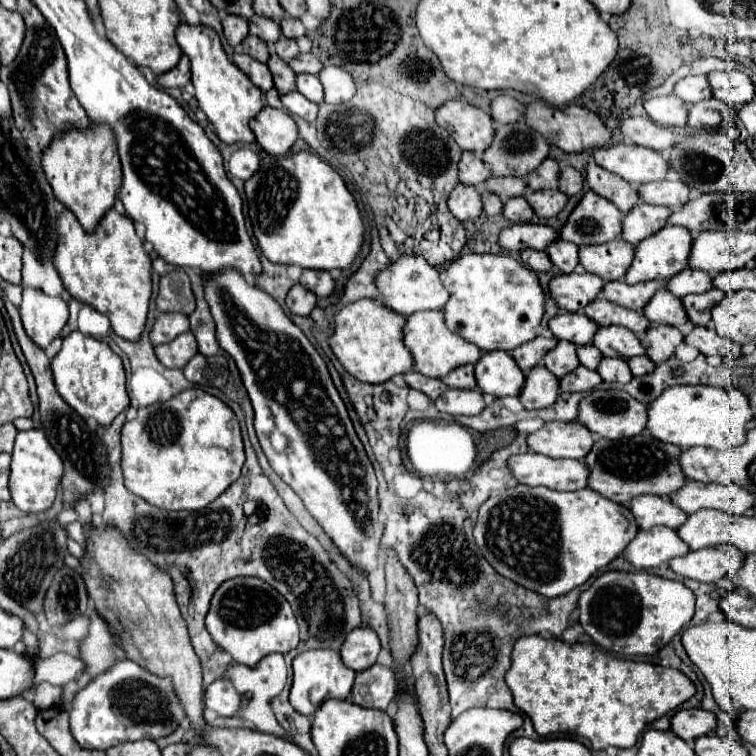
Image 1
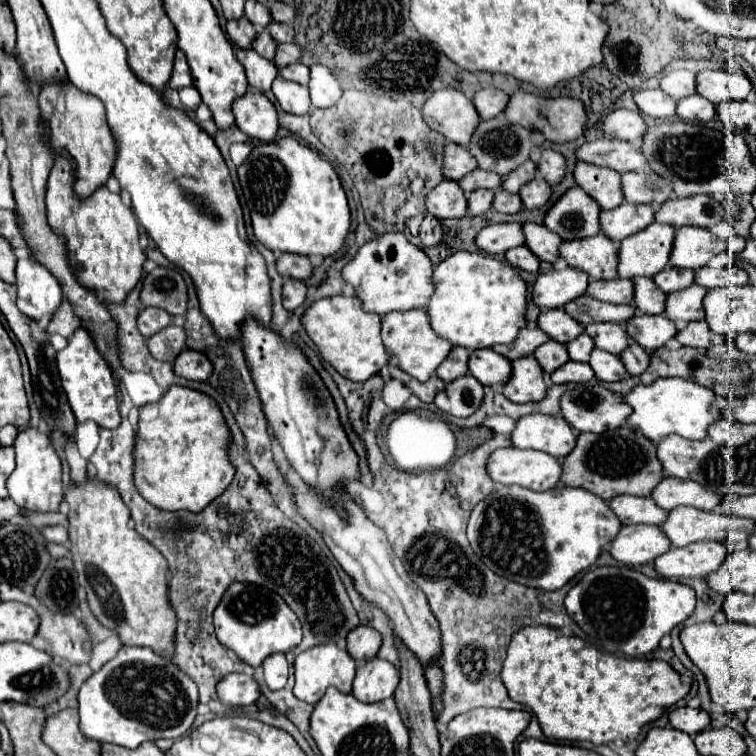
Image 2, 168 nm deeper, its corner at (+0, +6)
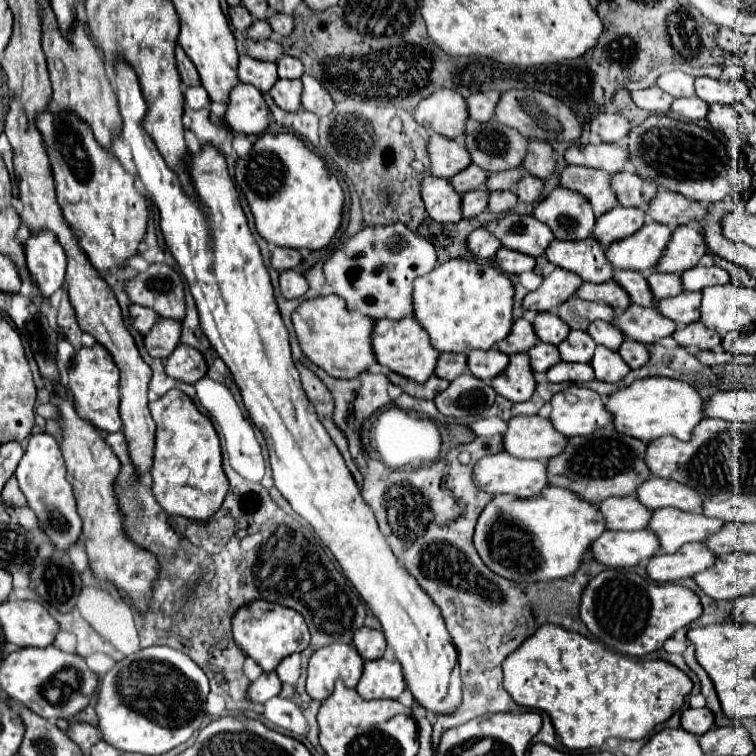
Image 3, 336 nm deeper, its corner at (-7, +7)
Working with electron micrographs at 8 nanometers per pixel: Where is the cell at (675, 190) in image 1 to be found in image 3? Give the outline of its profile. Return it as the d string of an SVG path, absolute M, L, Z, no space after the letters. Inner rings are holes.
M626 168L612 176L612 188L616 192L618 204L646 208L650 200L658 194L658 184L652 180L642 180L632 168Z

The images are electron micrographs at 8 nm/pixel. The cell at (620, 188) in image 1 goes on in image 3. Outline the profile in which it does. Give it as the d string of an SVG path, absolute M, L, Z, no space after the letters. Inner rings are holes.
M566 166L566 170L560 174L560 186L586 196L596 218L618 204L614 190L610 190L610 172L586 166Z

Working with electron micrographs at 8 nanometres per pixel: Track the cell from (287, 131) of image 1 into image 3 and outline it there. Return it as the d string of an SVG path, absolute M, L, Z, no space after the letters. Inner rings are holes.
M238 84L230 92L224 120L238 134L264 134L270 126L270 108L258 88Z

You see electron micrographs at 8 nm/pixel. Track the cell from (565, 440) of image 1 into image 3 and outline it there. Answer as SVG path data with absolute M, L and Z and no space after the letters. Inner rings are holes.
M514 416L508 420L508 432L504 434L504 448L512 456L532 458L548 462L566 448L566 436L554 432L548 418L540 416Z

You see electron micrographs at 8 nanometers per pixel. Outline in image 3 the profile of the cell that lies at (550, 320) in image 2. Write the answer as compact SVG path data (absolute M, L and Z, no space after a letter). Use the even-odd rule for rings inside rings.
M552 312L538 314L534 322L534 330L542 342L556 344L556 346L570 334L570 326L562 318L558 318L558 314Z

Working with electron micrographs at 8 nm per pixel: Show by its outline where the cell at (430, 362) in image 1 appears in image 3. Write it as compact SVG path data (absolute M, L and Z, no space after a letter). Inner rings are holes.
M412 316L402 320L378 320L372 330L372 346L380 364L402 376L408 376L418 384L426 382L434 374L440 356L440 352L434 352L430 338L426 336L426 332L422 332L422 328L418 328L418 320L414 320Z

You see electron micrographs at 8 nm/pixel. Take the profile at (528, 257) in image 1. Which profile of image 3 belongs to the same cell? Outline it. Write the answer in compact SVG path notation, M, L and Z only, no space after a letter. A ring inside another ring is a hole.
M502 248L502 252L496 254L496 262L506 274L522 274L534 270L536 266L536 260L532 256L524 256L522 252L514 252L510 248Z

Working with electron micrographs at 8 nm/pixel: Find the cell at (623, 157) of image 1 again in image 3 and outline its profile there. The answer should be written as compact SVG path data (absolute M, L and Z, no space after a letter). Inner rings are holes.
M586 144L586 146L570 146L564 154L568 164L588 166L588 168L602 168L610 174L620 172L628 160L630 152L626 152L620 144Z

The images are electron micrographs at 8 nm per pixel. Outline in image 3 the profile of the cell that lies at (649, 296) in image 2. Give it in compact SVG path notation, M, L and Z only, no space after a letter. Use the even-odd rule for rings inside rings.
M616 270L614 272L614 280L618 284L622 284L622 288L630 294L630 300L638 306L656 306L656 300L652 296L652 292L648 290L650 286L646 284L646 278L640 272L634 270Z

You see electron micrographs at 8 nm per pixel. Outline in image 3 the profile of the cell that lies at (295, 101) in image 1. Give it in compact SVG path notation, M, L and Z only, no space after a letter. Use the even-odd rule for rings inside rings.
M278 80L272 86L270 96L282 110L296 112L302 108L302 80Z

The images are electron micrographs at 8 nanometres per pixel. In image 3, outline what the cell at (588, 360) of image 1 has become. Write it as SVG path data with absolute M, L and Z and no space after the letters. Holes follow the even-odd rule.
M572 330L564 342L558 344L564 362L590 362L594 356L594 338L584 330Z

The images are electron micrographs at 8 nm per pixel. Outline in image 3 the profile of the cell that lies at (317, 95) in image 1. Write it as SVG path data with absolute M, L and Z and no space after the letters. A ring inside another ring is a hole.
M282 56L278 60L278 76L280 78L300 78L304 74L302 62L294 56Z

